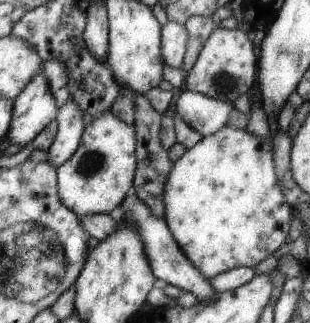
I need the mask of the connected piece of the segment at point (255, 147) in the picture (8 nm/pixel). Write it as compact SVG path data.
M277 116L270 117L268 125L268 140L224 125L187 148L166 175L163 218L180 251L208 279L234 267L254 268L286 240L290 205L276 178L271 153Z

